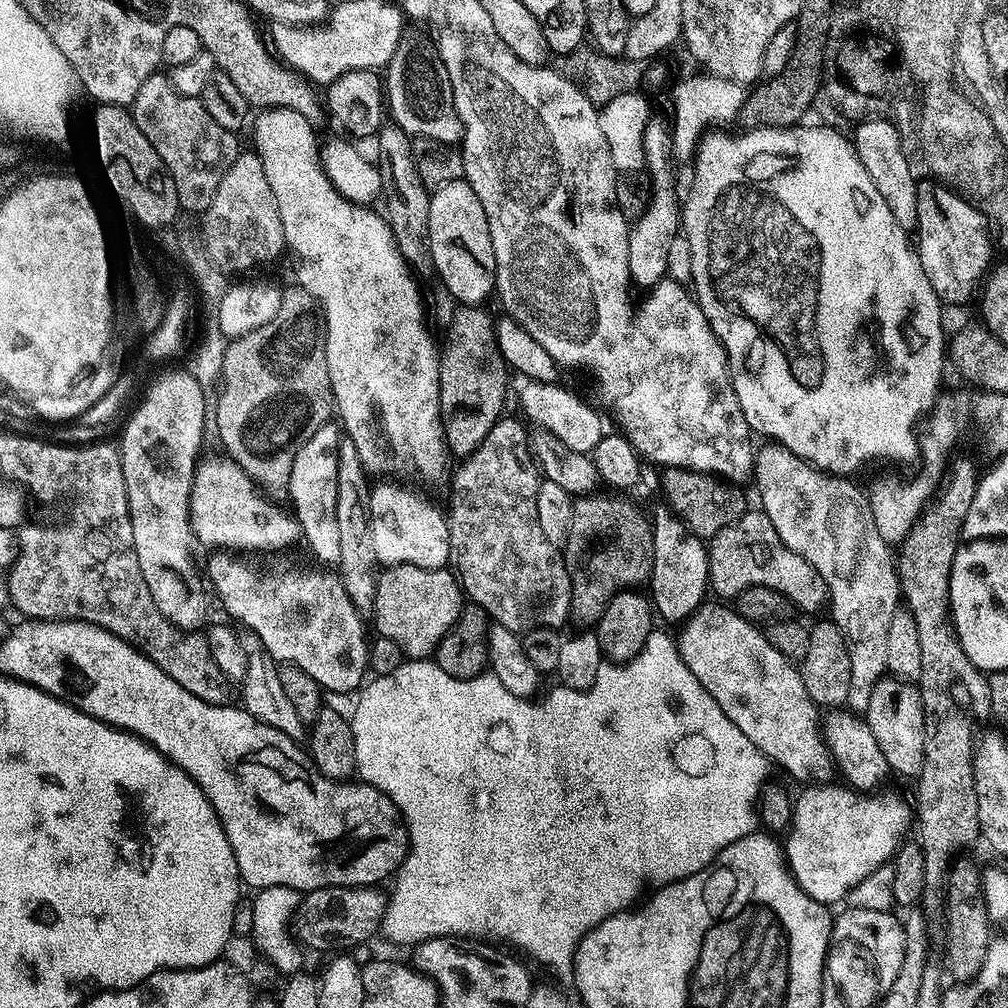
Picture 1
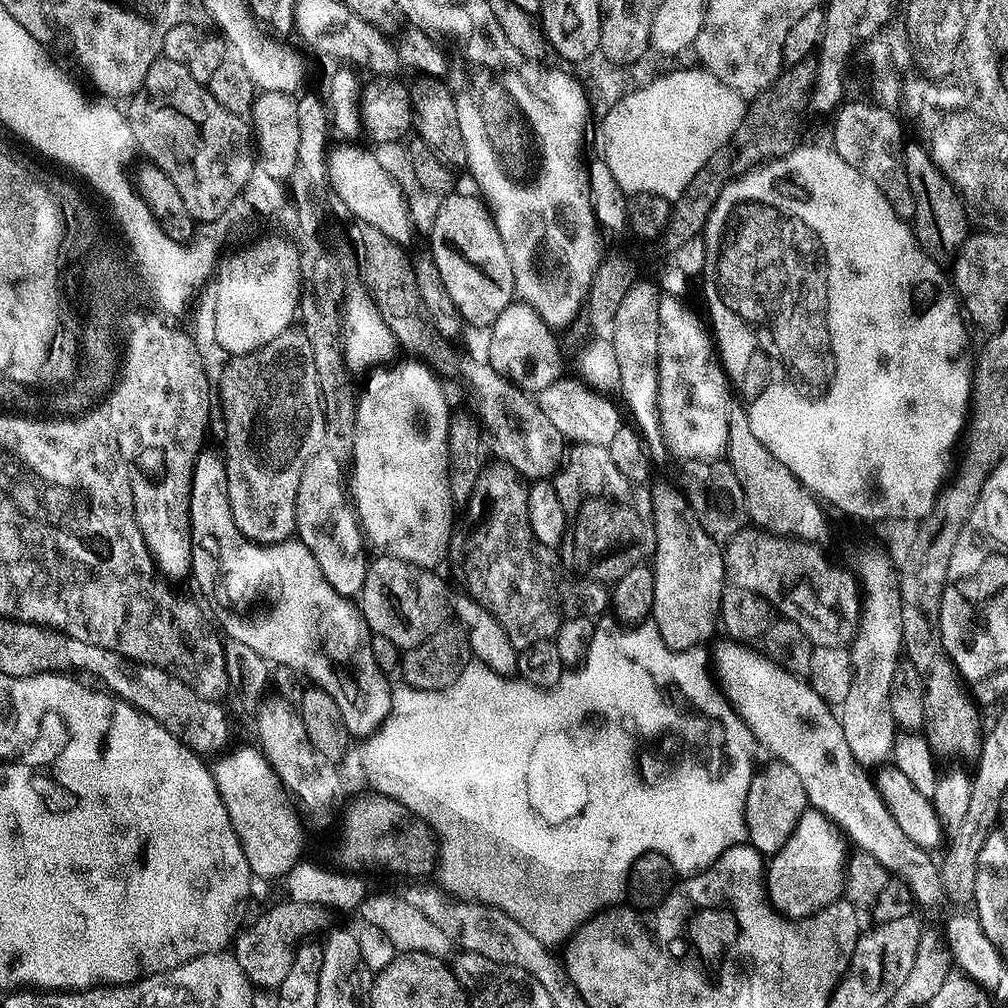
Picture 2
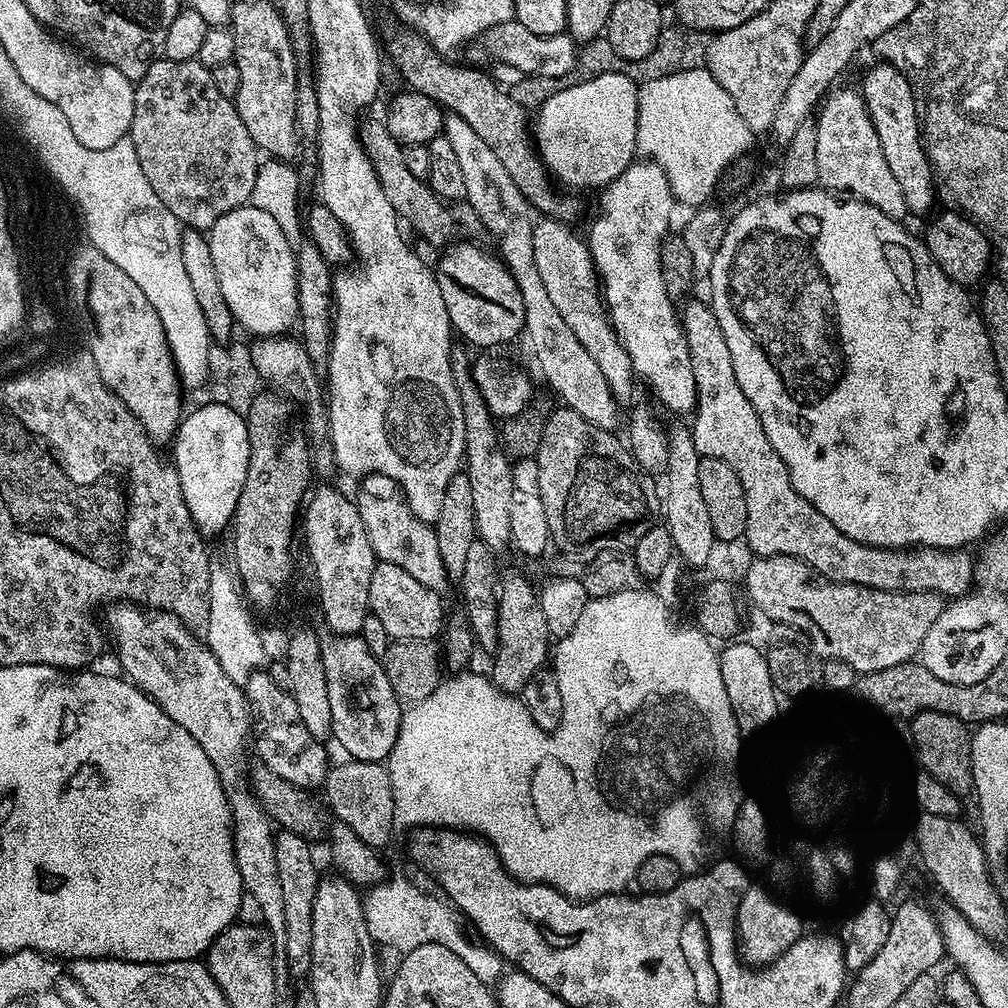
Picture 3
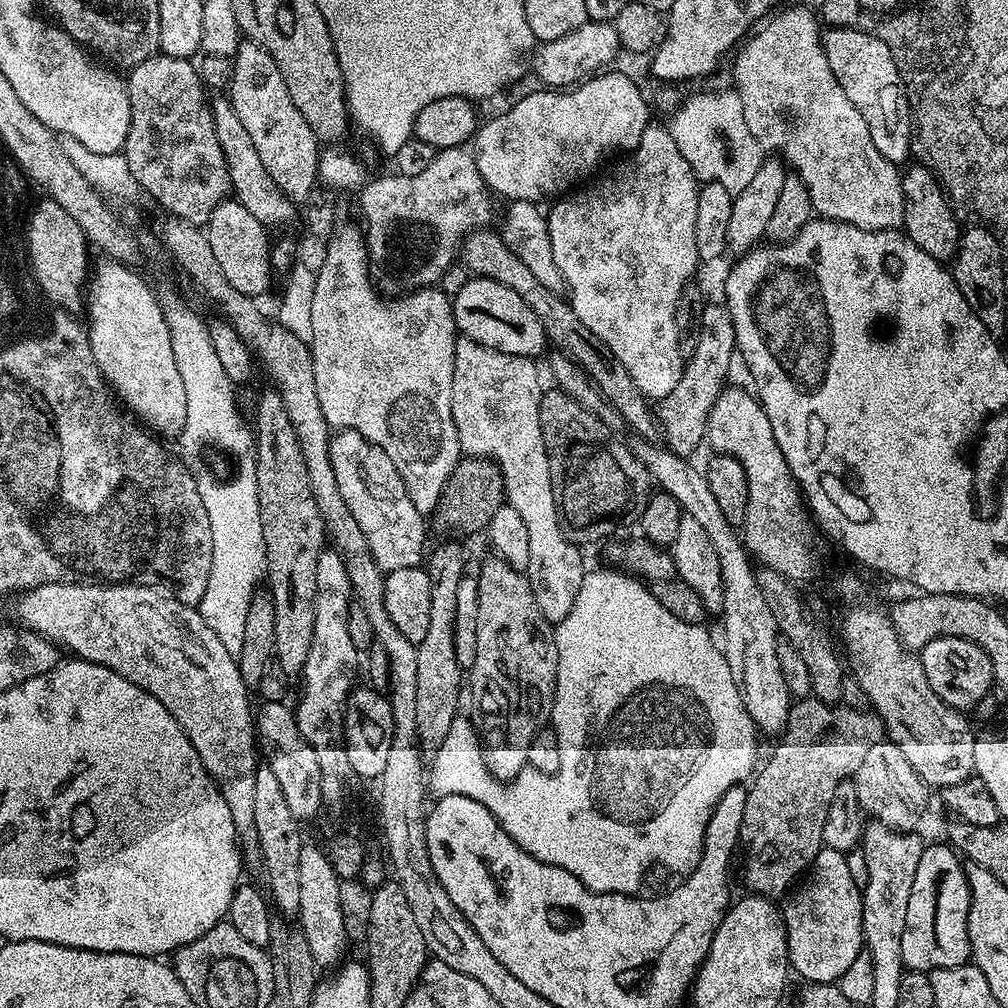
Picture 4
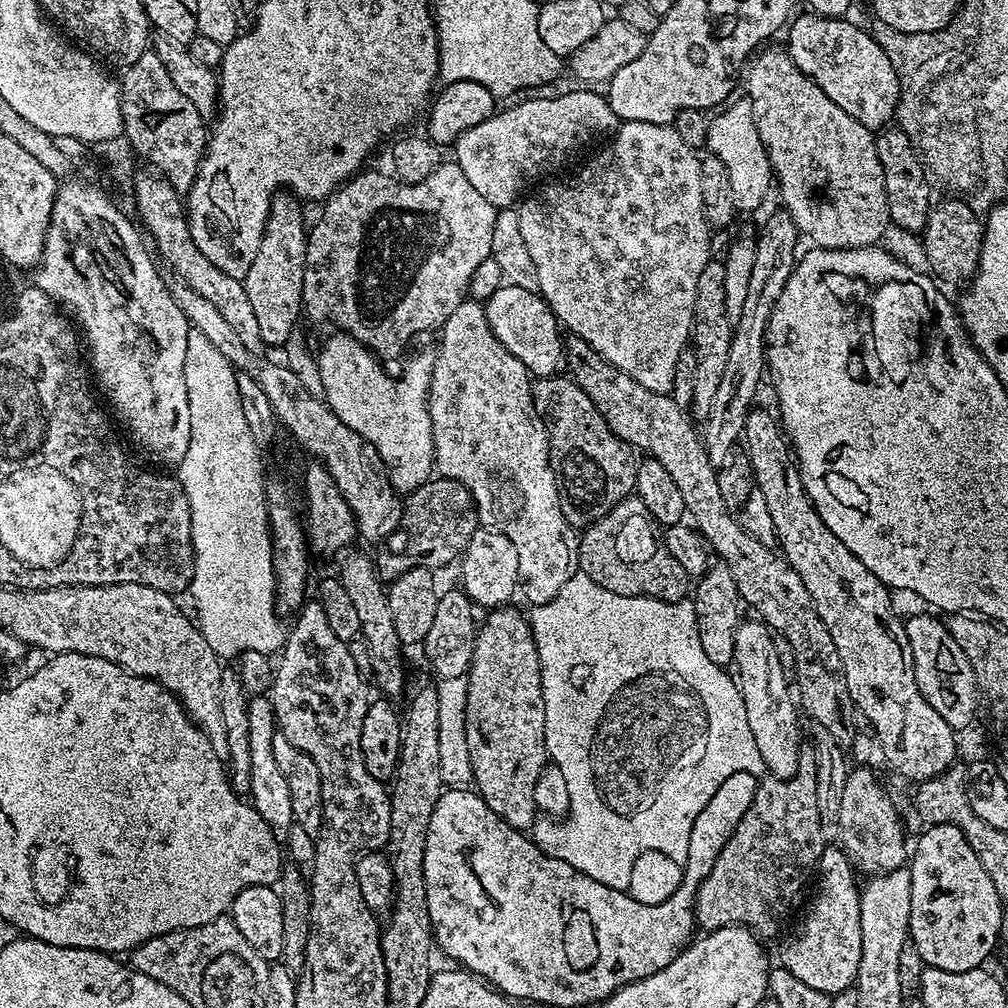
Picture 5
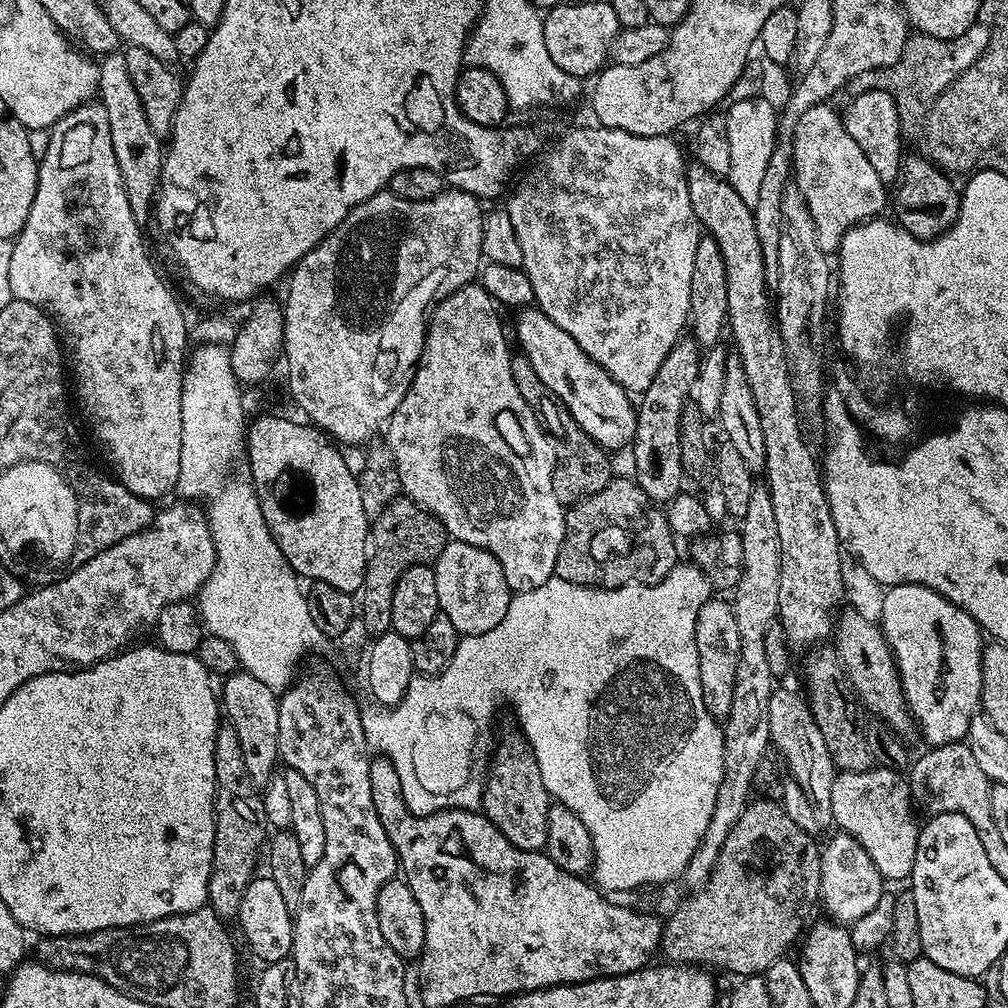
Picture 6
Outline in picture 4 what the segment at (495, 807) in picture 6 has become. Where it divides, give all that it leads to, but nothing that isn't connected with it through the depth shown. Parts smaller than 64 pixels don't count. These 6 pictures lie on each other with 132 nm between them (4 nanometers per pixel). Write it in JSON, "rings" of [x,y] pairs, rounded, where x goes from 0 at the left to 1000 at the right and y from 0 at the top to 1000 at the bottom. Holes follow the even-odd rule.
{"rings":[[[488,550],[477,562],[472,571],[474,581],[474,601],[472,602],[472,648],[463,672],[463,682],[468,682],[472,702],[480,711],[476,718],[480,721],[478,747],[484,767],[497,776],[503,776],[514,769],[524,757],[524,741],[531,732],[534,719],[532,709],[536,706],[536,682],[547,680],[552,669],[550,643],[536,628],[538,612],[524,580],[524,572],[519,566],[507,563],[503,555]]]}

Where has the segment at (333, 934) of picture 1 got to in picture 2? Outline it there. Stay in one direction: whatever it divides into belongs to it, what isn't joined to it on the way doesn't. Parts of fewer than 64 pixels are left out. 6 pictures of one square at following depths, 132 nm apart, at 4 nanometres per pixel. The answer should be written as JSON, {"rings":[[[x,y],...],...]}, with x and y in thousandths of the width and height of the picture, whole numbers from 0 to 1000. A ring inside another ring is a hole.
{"rings":[[[286,891],[263,905],[261,902],[254,912],[245,918],[246,922],[239,929],[237,926],[233,930],[232,947],[236,958],[255,981],[273,982],[278,979],[280,970],[284,970],[284,962],[290,953],[292,941],[303,931],[309,930],[306,929],[309,925],[315,924],[324,915],[325,909],[321,905],[324,904],[320,897],[301,897],[293,891]]]}

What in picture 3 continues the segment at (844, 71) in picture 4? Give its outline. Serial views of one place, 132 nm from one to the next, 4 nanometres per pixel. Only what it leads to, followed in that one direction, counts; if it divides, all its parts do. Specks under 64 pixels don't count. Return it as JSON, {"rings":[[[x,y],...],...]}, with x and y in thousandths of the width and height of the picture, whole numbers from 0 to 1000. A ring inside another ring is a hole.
{"rings":[[[882,62],[870,63],[857,75],[857,87],[855,86],[857,103],[867,121],[875,153],[879,153],[879,165],[883,165],[891,186],[895,188],[895,196],[899,196],[902,211],[906,215],[908,213],[920,215],[922,213],[920,210],[924,208],[925,201],[929,198],[931,183],[927,178],[925,162],[921,160],[921,152],[917,149],[915,128],[908,109],[910,98],[904,89],[904,78]]]}

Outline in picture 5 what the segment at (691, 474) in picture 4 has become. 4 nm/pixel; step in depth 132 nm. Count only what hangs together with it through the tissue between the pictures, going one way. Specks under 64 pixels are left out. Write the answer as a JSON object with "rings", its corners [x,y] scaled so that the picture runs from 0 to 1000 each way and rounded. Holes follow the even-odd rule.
{"rings":[[[753,613],[745,614],[735,614],[728,629],[728,671],[740,700],[740,716],[744,716],[744,728],[748,728],[748,740],[752,740],[752,748],[756,748],[759,763],[774,774],[782,774],[792,764],[794,755],[796,710],[783,672],[776,665],[776,657],[772,657],[766,624]]]}

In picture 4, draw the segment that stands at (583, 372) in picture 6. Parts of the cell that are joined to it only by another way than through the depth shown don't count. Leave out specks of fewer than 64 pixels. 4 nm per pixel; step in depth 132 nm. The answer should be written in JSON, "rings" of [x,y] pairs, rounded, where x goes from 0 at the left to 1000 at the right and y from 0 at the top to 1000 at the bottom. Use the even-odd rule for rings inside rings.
{"rings":[[[464,276],[452,294],[450,290],[448,311],[452,313],[452,328],[459,336],[507,353],[536,355],[540,349],[542,334],[538,319],[534,319],[534,312],[530,312],[530,308],[506,288],[506,284],[479,276]]]}

